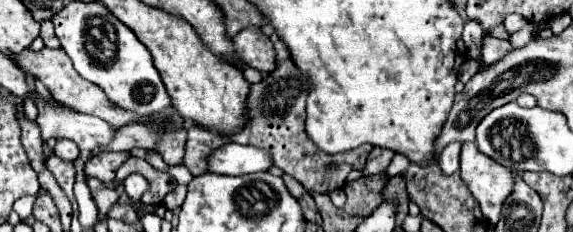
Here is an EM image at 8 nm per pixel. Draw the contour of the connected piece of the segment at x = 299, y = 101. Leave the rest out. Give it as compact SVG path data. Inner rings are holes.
M276 41L276 69L262 77L260 83L250 85L250 93L246 99L246 115L248 121L242 127L242 131L228 135L230 141L236 141L240 145L254 145L258 149L270 151L272 163L280 167L284 173L292 175L296 181L300 181L308 193L332 193L334 189L342 189L346 183L346 175L352 169L366 167L366 159L372 151L372 145L362 145L358 149L328 155L320 151L304 131L304 105L306 95L310 91L310 79L302 75L302 89L300 89L300 71L294 67L290 53L286 47ZM330 163L336 163L336 169L326 169ZM326 175L326 177L324 177Z

